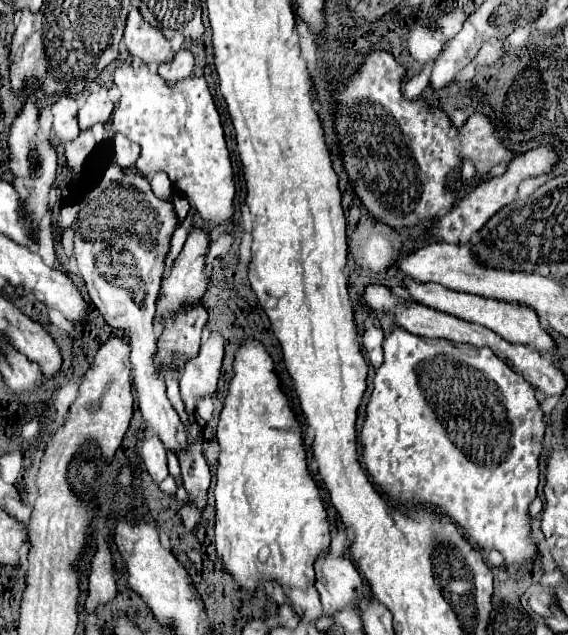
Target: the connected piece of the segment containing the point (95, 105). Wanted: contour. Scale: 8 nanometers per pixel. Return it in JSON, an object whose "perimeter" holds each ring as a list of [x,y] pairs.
{"perimeter":[[[100,87],[98,91],[92,91],[86,97],[82,109],[78,111],[80,129],[86,131],[86,129],[92,129],[96,123],[106,123],[110,119],[112,109],[114,109],[114,105],[108,99],[108,89],[106,87]]]}

